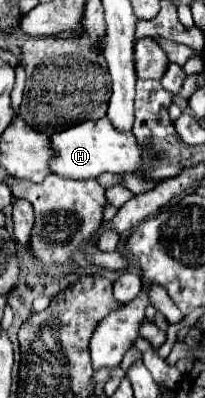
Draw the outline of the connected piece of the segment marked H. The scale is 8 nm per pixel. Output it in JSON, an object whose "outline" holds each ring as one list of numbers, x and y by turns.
{"outline":[[109,118,99,120,85,120,79,122,63,132,57,132,51,136,51,144,55,150,55,156,51,160,51,170,59,176,67,178,97,178,103,172,111,174,123,174,123,172,137,172,143,166,143,148,137,142,133,132,119,132]]}

